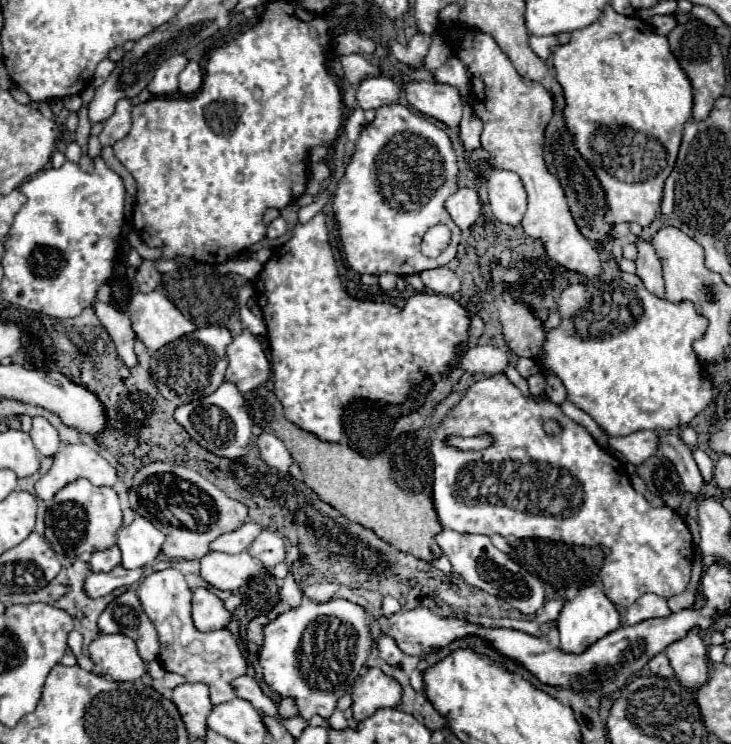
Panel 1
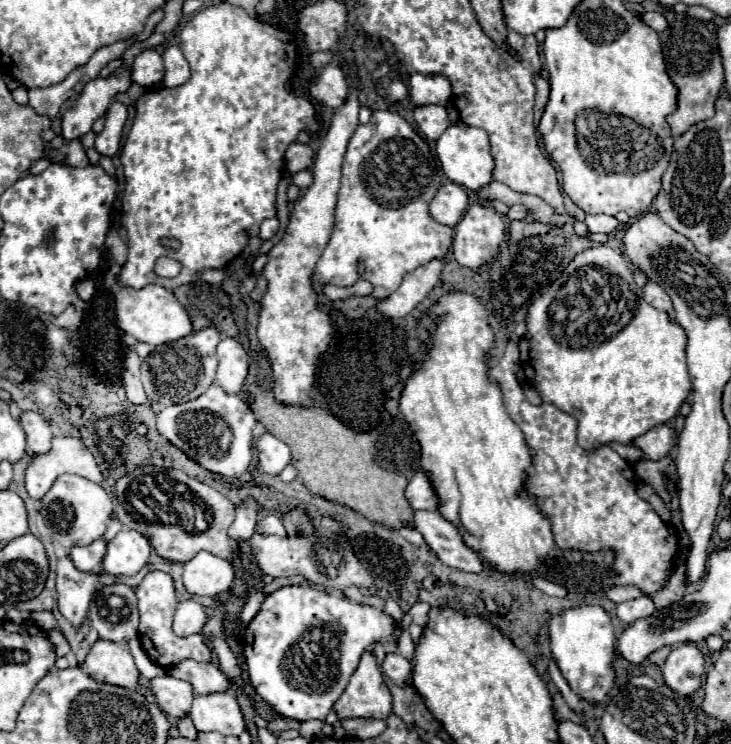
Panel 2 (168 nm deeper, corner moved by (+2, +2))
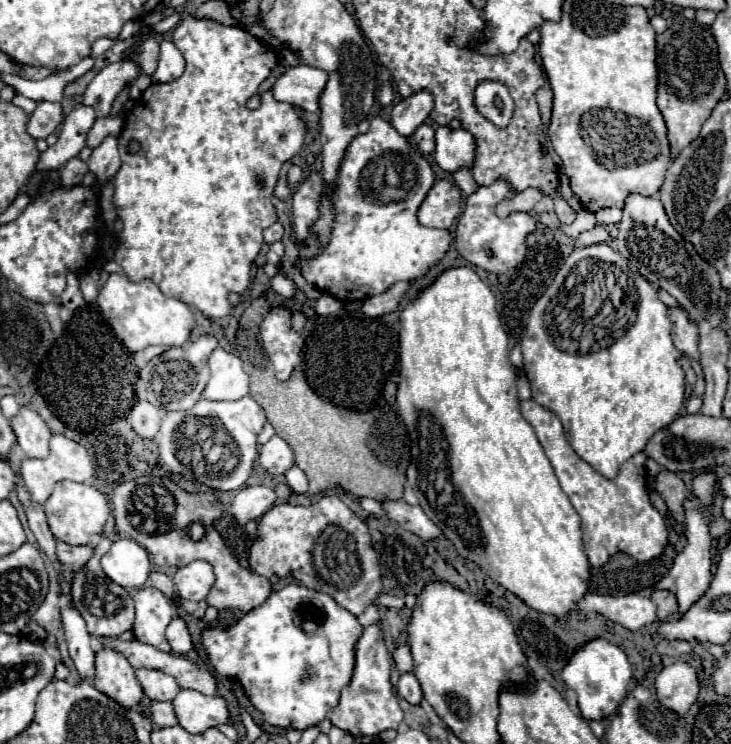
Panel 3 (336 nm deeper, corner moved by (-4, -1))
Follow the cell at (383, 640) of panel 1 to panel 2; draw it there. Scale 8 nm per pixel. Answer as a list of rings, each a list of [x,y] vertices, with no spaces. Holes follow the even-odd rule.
[[[388,653],[384,663],[382,663],[382,671],[384,675],[396,683],[396,685],[406,685],[408,679],[410,679],[410,673],[412,673],[412,663],[408,659],[404,659],[402,655],[398,653]]]

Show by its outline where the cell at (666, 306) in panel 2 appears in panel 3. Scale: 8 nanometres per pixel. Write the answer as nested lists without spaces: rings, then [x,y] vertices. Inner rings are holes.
[[[668,306],[668,318],[672,322],[674,346],[688,358],[698,358],[698,332],[690,324],[686,312],[680,306]]]

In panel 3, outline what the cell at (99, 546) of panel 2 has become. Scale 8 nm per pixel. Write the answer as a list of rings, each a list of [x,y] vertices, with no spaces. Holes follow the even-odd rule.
[[[58,542],[56,552],[62,564],[68,568],[68,572],[76,572],[90,560],[90,556],[94,554],[94,548],[92,546],[70,546],[70,544]]]

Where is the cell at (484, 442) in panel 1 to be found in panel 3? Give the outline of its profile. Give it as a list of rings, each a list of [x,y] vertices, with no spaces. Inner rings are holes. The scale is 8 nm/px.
[[[454,268],[446,270],[428,290],[420,292],[420,296],[402,310],[400,314],[400,384],[398,384],[398,412],[402,422],[408,428],[410,440],[412,440],[412,462],[408,468],[408,482],[414,488],[422,510],[430,516],[430,520],[444,532],[444,536],[454,544],[460,556],[476,562],[494,582],[522,598],[530,608],[552,614],[552,616],[564,616],[570,610],[576,610],[576,600],[580,600],[588,592],[588,578],[590,578],[590,566],[586,560],[586,554],[582,552],[582,530],[580,530],[580,516],[572,508],[568,496],[560,490],[558,478],[554,474],[554,468],[550,466],[550,460],[546,458],[532,426],[522,418],[518,408],[518,396],[516,396],[516,368],[510,364],[508,354],[508,336],[502,328],[498,310],[496,310],[496,298],[492,290],[478,278],[478,274],[470,268]]]

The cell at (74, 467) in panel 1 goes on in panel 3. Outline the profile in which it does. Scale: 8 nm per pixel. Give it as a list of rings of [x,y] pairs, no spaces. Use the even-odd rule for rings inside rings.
[[[52,436],[50,440],[50,456],[44,460],[24,460],[20,474],[24,472],[24,486],[30,492],[30,498],[38,504],[44,504],[50,496],[50,492],[54,490],[54,484],[60,480],[74,480],[74,482],[90,482],[94,478],[94,466],[92,466],[92,458],[86,452],[84,446],[80,446],[78,442],[66,438],[66,436]]]

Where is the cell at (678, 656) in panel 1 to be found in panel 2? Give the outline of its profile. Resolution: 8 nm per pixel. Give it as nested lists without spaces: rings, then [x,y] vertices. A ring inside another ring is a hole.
[[[682,643],[672,649],[662,665],[664,683],[680,697],[690,697],[702,685],[704,657],[694,643]]]

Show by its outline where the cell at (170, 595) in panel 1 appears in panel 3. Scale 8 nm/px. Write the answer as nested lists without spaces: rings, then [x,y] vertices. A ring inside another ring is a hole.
[[[140,588],[134,590],[132,596],[136,602],[136,622],[132,628],[134,638],[162,652],[172,652],[166,640],[166,628],[174,616],[172,600],[156,588]]]

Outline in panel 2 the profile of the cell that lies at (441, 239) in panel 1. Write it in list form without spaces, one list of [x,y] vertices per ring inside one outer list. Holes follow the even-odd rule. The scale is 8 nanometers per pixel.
[[[434,259],[412,273],[408,273],[402,285],[388,297],[376,303],[376,311],[386,317],[404,317],[408,315],[438,283],[442,271],[442,261]]]

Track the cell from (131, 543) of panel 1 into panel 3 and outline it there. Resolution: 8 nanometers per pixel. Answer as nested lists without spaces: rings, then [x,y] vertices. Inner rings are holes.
[[[120,538],[102,556],[102,570],[114,584],[126,590],[142,588],[150,574],[150,558],[136,540]]]

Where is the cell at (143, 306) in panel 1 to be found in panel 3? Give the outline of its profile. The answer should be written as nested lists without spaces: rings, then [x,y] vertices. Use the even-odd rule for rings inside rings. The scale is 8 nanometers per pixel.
[[[110,274],[108,282],[98,294],[98,306],[104,318],[108,318],[112,324],[116,336],[130,352],[140,352],[154,344],[184,346],[190,340],[190,332],[194,328],[192,308],[178,298],[162,294],[152,280],[130,282],[124,274]]]

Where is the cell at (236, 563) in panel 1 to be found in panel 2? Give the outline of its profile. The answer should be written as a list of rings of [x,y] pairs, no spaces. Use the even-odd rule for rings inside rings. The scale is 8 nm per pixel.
[[[200,551],[184,563],[182,581],[192,595],[216,595],[228,591],[234,579],[232,563],[208,551]]]

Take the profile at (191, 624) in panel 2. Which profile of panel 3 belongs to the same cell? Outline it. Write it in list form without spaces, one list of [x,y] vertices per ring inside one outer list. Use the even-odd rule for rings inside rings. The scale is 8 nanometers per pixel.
[[[174,618],[166,630],[166,638],[172,646],[174,654],[184,654],[192,648],[192,636],[188,632],[188,624],[182,618]]]

